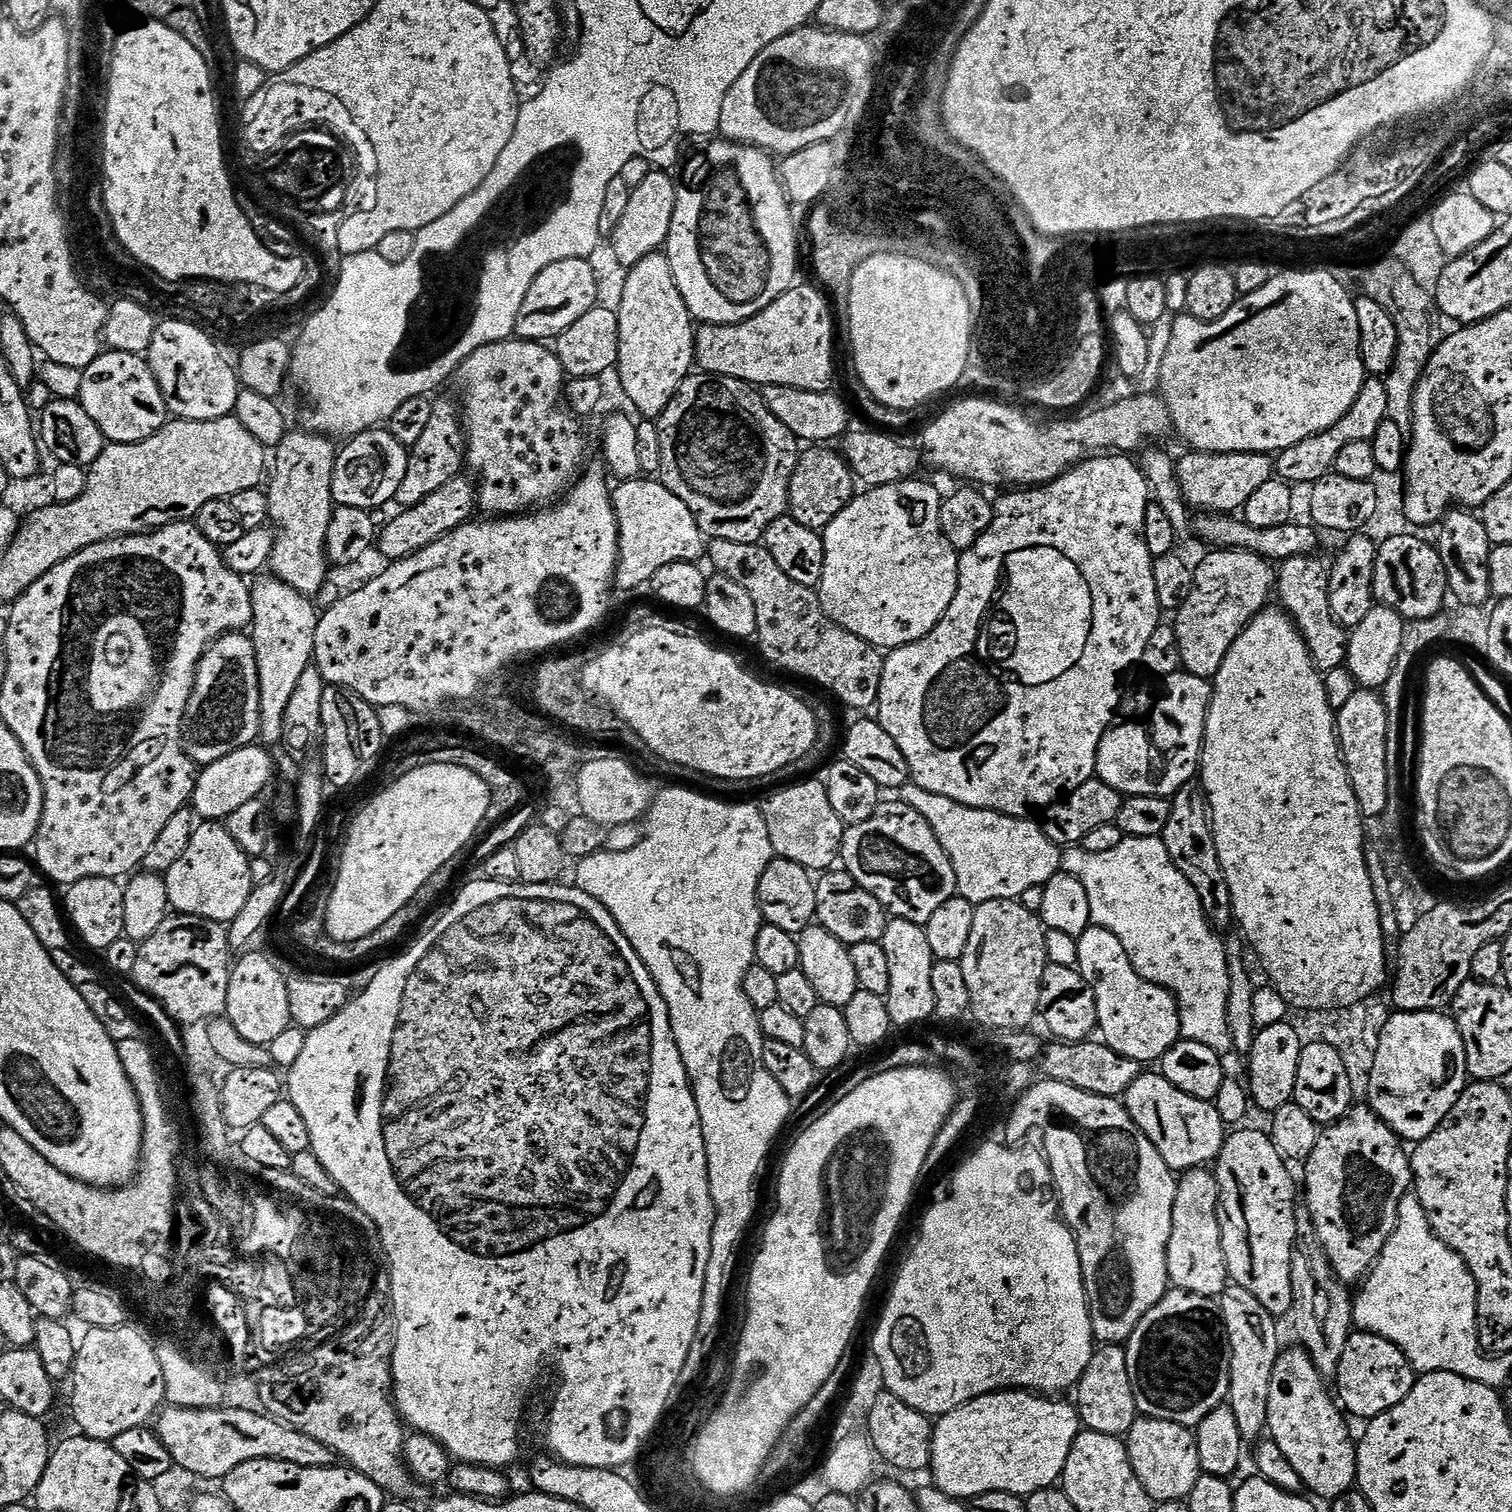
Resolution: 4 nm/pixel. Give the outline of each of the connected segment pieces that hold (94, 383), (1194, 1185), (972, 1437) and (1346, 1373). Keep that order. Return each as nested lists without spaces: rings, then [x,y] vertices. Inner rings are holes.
[[[105,350],[97,360],[90,362],[88,368],[83,369],[83,374],[78,403],[84,407],[86,414],[90,414],[90,418],[94,418],[98,430],[102,430],[105,441],[114,444],[142,442],[168,423],[170,413],[166,406],[166,398],[162,398],[162,390],[143,355],[135,356],[129,352]]]
[[[1192,1168],[1179,1177],[1168,1243],[1168,1279],[1173,1289],[1219,1298],[1230,1283],[1220,1237],[1220,1187],[1215,1171]]]
[[[1005,1390],[974,1398],[958,1410],[950,1410],[935,1421],[932,1430],[932,1463],[930,1473],[935,1488],[950,1498],[967,1502],[978,1494],[1001,1492],[1028,1497],[1043,1488],[1051,1488],[1063,1477],[1070,1446],[1082,1430],[1075,1403],[1031,1390]]]
[[[1356,1330],[1348,1337],[1346,1350],[1342,1350],[1342,1362],[1338,1362],[1334,1377],[1334,1392],[1349,1417],[1357,1416],[1361,1422],[1367,1422],[1398,1406],[1398,1402],[1410,1394],[1417,1379],[1411,1362],[1394,1342],[1386,1342],[1386,1338],[1378,1334]]]

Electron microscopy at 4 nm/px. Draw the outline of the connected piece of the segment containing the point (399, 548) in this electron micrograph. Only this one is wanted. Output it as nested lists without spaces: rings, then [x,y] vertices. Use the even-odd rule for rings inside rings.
[[[461,474],[458,476],[455,476],[454,479],[451,479],[450,482],[446,482],[445,486],[442,486],[441,489],[436,490],[433,492],[433,494],[430,494],[427,496],[426,499],[423,499],[422,502],[415,504],[415,506],[403,509],[402,511],[398,512],[398,515],[396,515],[385,527],[384,525],[379,529],[378,535],[377,535],[377,543],[376,548],[377,551],[384,555],[384,557],[387,558],[389,562],[395,562],[398,560],[404,560],[406,557],[410,557],[418,552],[418,550],[425,549],[426,546],[432,545],[435,541],[438,540],[438,538],[445,536],[446,533],[453,532],[456,528],[460,528],[461,525],[467,523],[473,516],[471,516],[472,512],[475,513],[475,506],[478,502],[478,490],[475,486],[475,483],[472,481],[472,483],[466,478],[467,475]]]

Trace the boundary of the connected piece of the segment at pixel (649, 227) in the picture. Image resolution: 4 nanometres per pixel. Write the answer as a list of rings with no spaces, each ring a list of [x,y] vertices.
[[[653,170],[645,181],[632,190],[626,214],[610,237],[610,243],[616,252],[615,263],[624,270],[632,268],[642,258],[659,251],[668,241],[670,222],[673,221],[676,205],[675,179],[662,170]]]

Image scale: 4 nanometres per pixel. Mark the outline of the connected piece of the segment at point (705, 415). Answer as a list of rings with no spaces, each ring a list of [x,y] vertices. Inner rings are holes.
[[[690,374],[684,379],[682,386],[678,386],[670,406],[666,406],[666,410],[658,418],[658,423],[660,437],[662,438],[662,462],[660,463],[658,479],[670,491],[678,494],[678,498],[682,498],[682,502],[686,502],[686,506],[690,506],[690,514],[694,514],[694,518],[698,522],[698,526],[703,530],[705,537],[709,541],[725,540],[726,542],[746,542],[747,544],[761,543],[766,530],[770,526],[770,522],[774,522],[788,511],[790,478],[798,466],[802,451],[801,441],[796,439],[796,435],[790,430],[786,430],[786,426],[782,426],[782,422],[778,422],[778,418],[774,418],[774,414],[770,414],[763,395],[753,385],[738,378]]]

